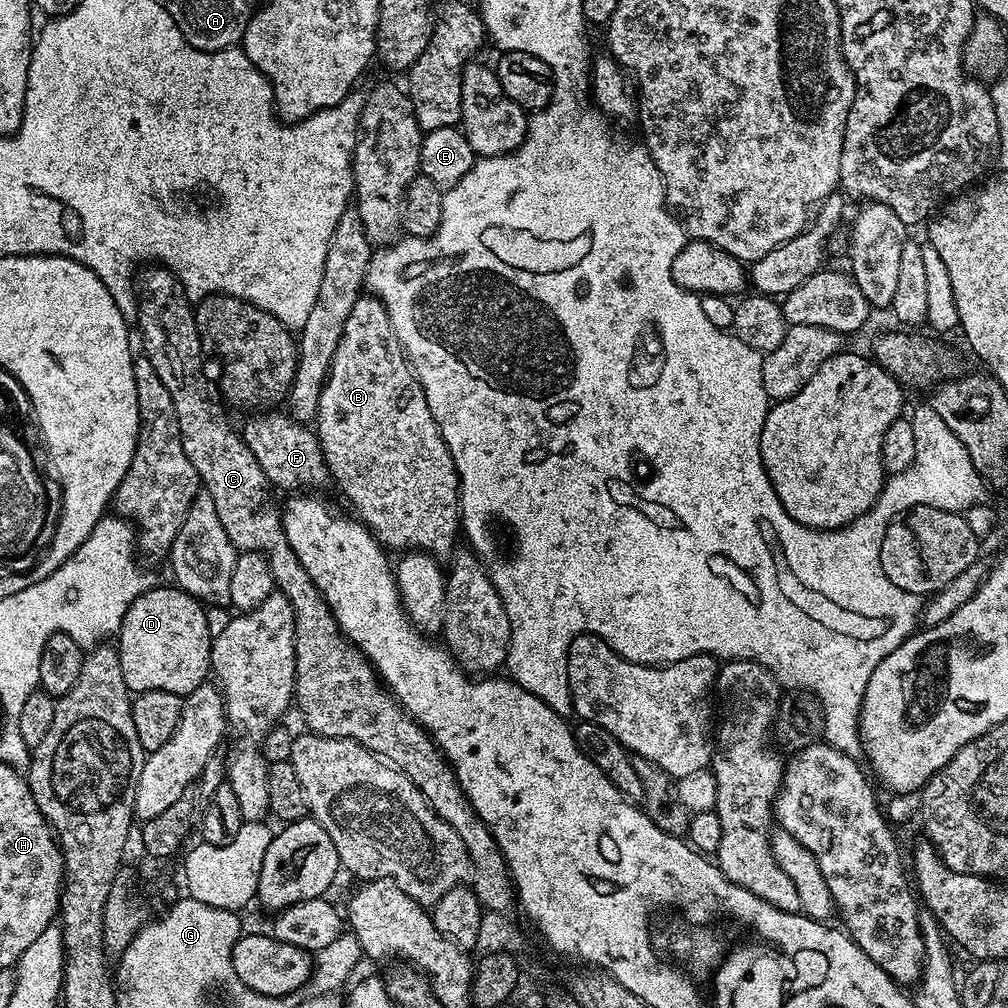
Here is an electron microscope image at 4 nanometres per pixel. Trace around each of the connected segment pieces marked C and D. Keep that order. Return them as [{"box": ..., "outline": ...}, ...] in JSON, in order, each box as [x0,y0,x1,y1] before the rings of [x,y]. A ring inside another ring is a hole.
[{"box":[138,266,514,913],"outline":[[[148,266],[138,276],[138,321],[140,320],[140,336],[144,339],[143,355],[147,356],[150,366],[158,370],[158,378],[162,378],[166,390],[170,390],[170,398],[174,402],[174,414],[178,414],[178,430],[182,438],[182,450],[186,450],[186,458],[190,458],[190,466],[200,475],[203,491],[214,502],[214,510],[218,514],[218,522],[222,522],[222,530],[230,538],[237,553],[260,552],[268,560],[272,571],[275,587],[290,602],[296,619],[296,686],[294,689],[294,708],[300,711],[304,719],[303,727],[313,732],[315,736],[326,738],[342,738],[358,742],[366,750],[370,750],[381,760],[403,772],[414,786],[426,798],[426,802],[443,820],[462,838],[462,846],[468,851],[470,865],[470,887],[480,899],[481,905],[487,911],[507,913],[508,907],[514,904],[514,881],[508,874],[508,866],[504,856],[492,837],[492,831],[480,821],[472,808],[472,803],[464,797],[464,791],[452,773],[448,761],[444,759],[432,737],[408,715],[400,706],[399,700],[384,687],[376,675],[372,663],[359,652],[356,646],[348,641],[341,630],[340,624],[334,618],[330,606],[324,596],[314,586],[310,574],[298,562],[298,554],[286,542],[284,521],[281,509],[276,508],[272,501],[273,485],[269,484],[262,466],[258,466],[258,458],[244,445],[243,435],[232,429],[224,408],[220,405],[221,389],[212,385],[210,377],[204,373],[206,353],[200,345],[200,335],[196,325],[196,314],[193,301],[189,300],[182,282],[178,282],[169,268],[163,266]]]},{"box":[118,586,214,698],"outline":[[[175,586],[149,587],[132,603],[130,610],[126,610],[118,633],[122,678],[126,678],[129,693],[139,694],[150,690],[162,690],[163,692],[173,692],[182,698],[187,696],[209,679],[212,667],[213,639],[214,637],[208,633],[208,613],[205,605],[195,596]]]}]

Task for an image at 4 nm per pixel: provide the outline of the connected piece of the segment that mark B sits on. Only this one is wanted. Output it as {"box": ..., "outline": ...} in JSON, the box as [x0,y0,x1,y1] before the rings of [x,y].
{"box":[314,295,462,558],"outline":[[[361,295],[350,311],[321,390],[314,431],[320,438],[329,477],[334,484],[336,480],[345,498],[356,507],[355,515],[385,549],[420,549],[437,558],[444,558],[457,547],[456,535],[459,537],[462,529],[460,480],[456,477],[456,467],[440,427],[430,414],[424,387],[404,355],[404,347],[398,342],[398,334],[394,334],[390,314],[386,314],[386,306],[379,296]]]}

